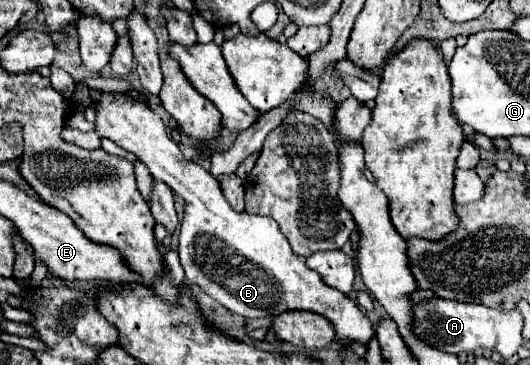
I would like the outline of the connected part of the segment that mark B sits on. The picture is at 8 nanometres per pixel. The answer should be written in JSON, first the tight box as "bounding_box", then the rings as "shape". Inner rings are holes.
{"bounding_box":[96,93,374,343],"shape":[[[104,93],[102,101],[98,103],[98,117],[96,117],[96,131],[100,137],[108,137],[114,143],[118,143],[122,149],[134,153],[138,159],[142,159],[152,173],[154,179],[164,181],[176,195],[180,195],[186,201],[186,211],[180,227],[180,243],[178,243],[178,253],[180,253],[180,263],[184,267],[186,279],[190,283],[200,285],[210,297],[214,297],[218,303],[222,303],[226,309],[242,315],[242,317],[276,317],[286,311],[312,311],[320,313],[326,319],[332,321],[336,329],[336,341],[360,341],[368,343],[370,337],[374,335],[372,325],[364,311],[358,309],[358,305],[348,299],[344,293],[336,291],[334,287],[328,287],[316,271],[306,267],[306,259],[298,257],[292,253],[288,239],[282,235],[280,227],[274,223],[272,217],[260,217],[252,215],[248,211],[234,211],[232,205],[224,199],[224,193],[218,185],[218,181],[198,163],[184,159],[182,151],[178,145],[172,141],[168,135],[168,129],[162,121],[160,115],[152,113],[146,105],[134,103],[126,99],[124,95],[118,93]]]}

